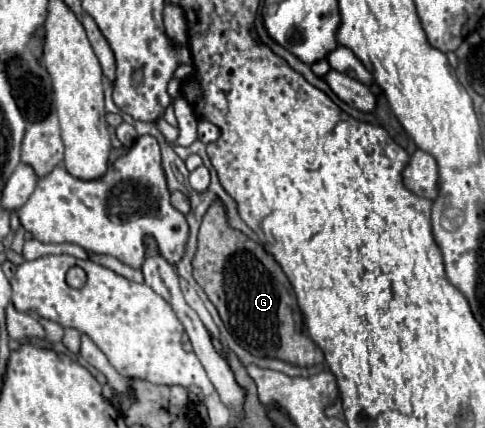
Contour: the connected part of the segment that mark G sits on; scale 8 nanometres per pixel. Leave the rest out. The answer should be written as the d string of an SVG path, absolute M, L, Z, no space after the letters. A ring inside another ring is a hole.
M215 200L203 216L199 236L197 236L197 252L195 252L195 258L191 264L193 264L193 278L205 290L209 300L215 304L225 328L229 330L229 334L235 338L235 342L241 348L245 348L253 356L277 358L277 360L283 360L283 362L289 362L289 364L301 366L301 368L323 364L325 358L323 358L321 348L317 348L313 344L313 340L303 332L303 328L295 320L297 300L295 300L291 284L289 284L287 276L283 274L281 266L273 260L273 256L269 252L265 252L265 248L261 244L253 242L251 238L247 238L245 234L241 234L239 230L229 226L225 206L219 200Z

